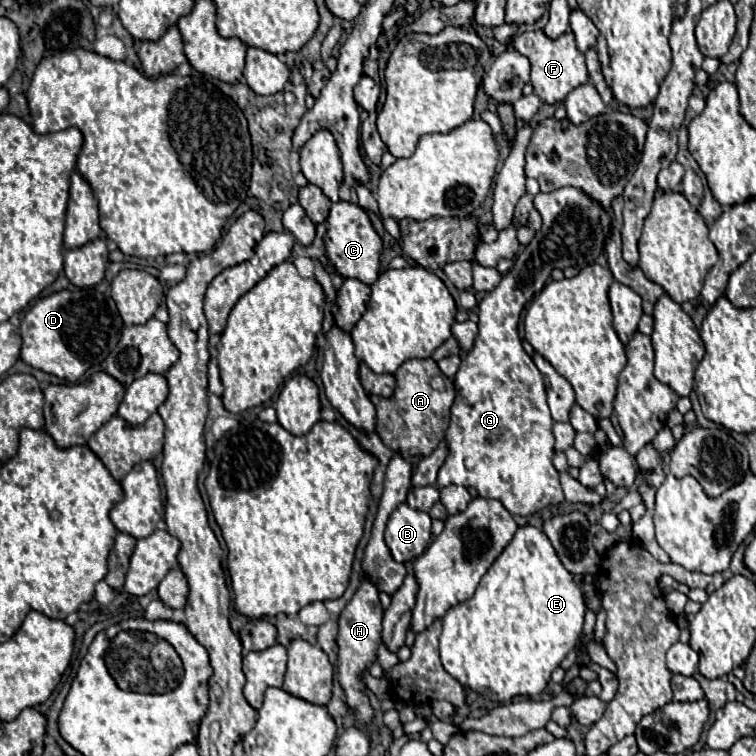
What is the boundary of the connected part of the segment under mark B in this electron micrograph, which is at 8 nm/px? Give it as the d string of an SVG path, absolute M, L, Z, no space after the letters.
M399 504L389 516L385 542L397 562L409 562L423 554L431 540L431 518L409 504Z

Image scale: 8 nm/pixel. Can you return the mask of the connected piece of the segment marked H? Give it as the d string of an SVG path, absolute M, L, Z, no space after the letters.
M369 578L361 580L361 588L355 592L351 602L345 606L339 618L339 636L337 636L337 646L339 646L339 678L341 686L347 694L347 704L349 708L355 710L357 718L361 724L371 722L373 710L369 706L367 696L363 694L365 684L363 684L363 670L371 666L371 662L377 658L377 646L381 642L381 618L383 618L383 608L379 602L379 590Z

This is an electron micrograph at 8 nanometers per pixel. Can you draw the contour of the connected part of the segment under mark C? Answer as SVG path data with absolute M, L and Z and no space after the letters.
M339 200L337 204L333 204L333 208L327 216L325 248L327 248L327 258L329 258L331 266L343 278L357 278L365 284L373 284L379 278L383 242L381 242L381 236L375 232L367 212L359 204L345 202L345 200Z

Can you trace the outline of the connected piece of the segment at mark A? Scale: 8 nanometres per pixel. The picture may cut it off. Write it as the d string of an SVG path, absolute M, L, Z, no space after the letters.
M433 358L405 360L395 372L395 380L397 388L391 398L371 396L377 408L375 432L385 446L399 452L403 458L429 456L445 438L445 430L449 424L449 408L455 400L455 386L439 370Z

